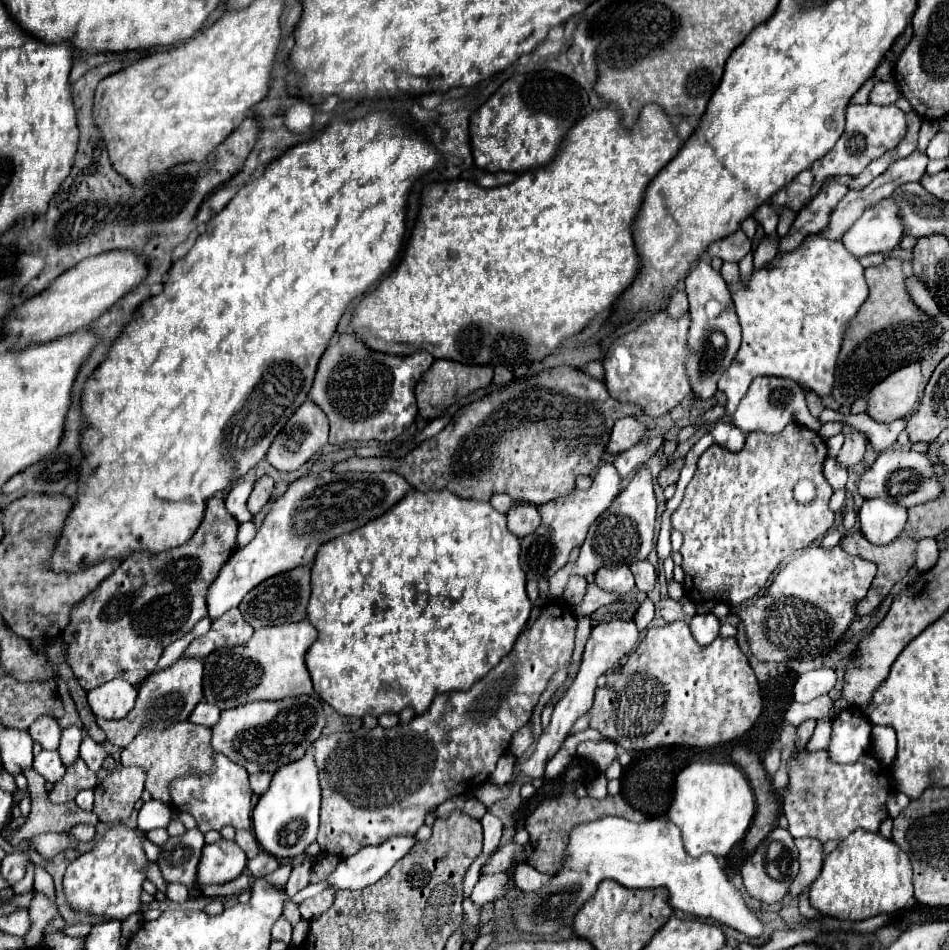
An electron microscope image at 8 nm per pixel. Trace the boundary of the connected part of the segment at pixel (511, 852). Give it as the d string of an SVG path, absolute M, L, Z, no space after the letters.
M508 843L504 847L498 847L496 853L492 855L492 859L480 869L482 875L494 875L494 873L502 873L506 871L508 867L512 867L512 861L522 855L524 847L522 845L516 845L516 843Z

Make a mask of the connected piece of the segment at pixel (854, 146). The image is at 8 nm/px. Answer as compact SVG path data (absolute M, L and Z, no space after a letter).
M850 103L846 109L846 129L842 137L836 141L836 145L830 149L830 153L824 155L824 159L818 159L810 171L814 177L814 185L820 187L826 179L838 177L838 175L860 175L870 161L878 159L886 149L894 149L902 141L902 135L906 135L906 115L896 105L854 105Z

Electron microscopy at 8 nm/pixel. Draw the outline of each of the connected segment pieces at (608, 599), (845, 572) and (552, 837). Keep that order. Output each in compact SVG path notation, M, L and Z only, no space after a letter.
M588 583L584 601L582 601L580 607L574 607L574 613L576 613L576 615L592 615L592 613L594 613L596 609L600 609L602 605L620 601L624 595L626 595L626 593L608 593L608 591L598 589L594 583Z
M838 545L832 549L808 547L796 555L774 577L764 597L738 611L746 627L752 653L760 661L808 661L822 659L844 637L854 621L856 605L870 589L876 565L862 557L844 553Z
M576 765L576 767L570 767L566 769L564 773L564 789L558 797L554 799L548 799L548 801L542 801L536 811L526 819L526 831L530 833L530 841L536 843L534 845L534 851L532 855L526 859L528 865L532 865L536 871L540 873L548 873L552 875L554 871L560 869L562 865L562 857L564 857L564 849L566 849L566 843L568 843L568 835L570 835L570 829L578 823L586 823L586 821L594 821L594 819L600 819L600 817L606 817L606 815L616 815L616 817L624 817L624 819L630 819L630 821L644 821L646 817L632 809L620 795L608 795L606 799L602 801L596 801L596 799L578 799L574 795L574 781L578 779L582 769Z

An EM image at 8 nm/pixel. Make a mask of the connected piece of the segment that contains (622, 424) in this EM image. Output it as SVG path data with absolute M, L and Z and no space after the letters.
M622 417L614 423L614 429L608 441L608 451L614 455L622 453L634 447L636 443L648 439L648 435L650 435L650 429L642 421L638 421L636 417Z

